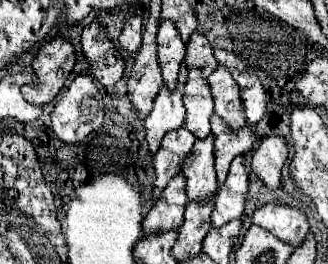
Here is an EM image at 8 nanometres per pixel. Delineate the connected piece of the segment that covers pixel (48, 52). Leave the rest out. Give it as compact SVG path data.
M56 37L50 43L42 45L38 55L30 63L36 81L22 85L24 99L32 105L50 103L64 87L64 81L72 73L74 63L76 63L74 45L64 41L62 37Z

